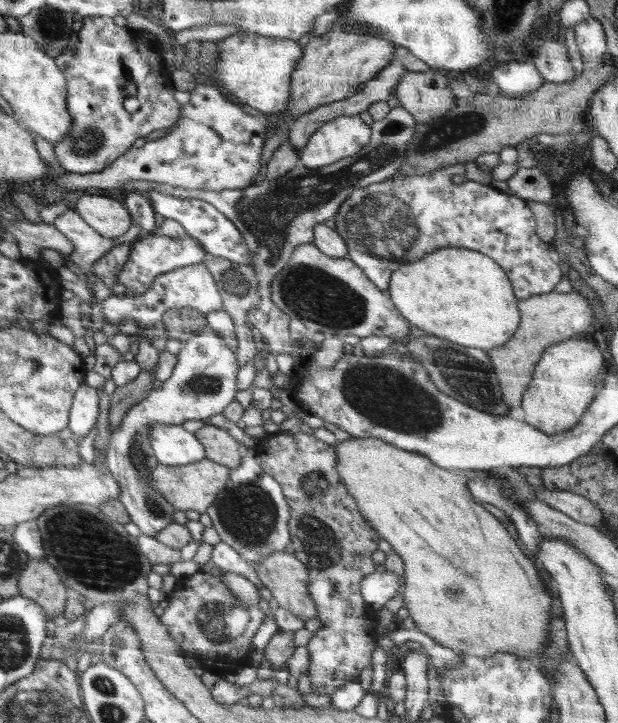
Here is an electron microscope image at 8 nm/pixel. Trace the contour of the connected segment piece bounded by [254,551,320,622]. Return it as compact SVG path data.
M285 551L273 552L261 558L254 567L260 582L270 590L280 607L287 608L290 612L297 614L304 622L310 618L317 618L320 611L318 608L314 608L315 601L309 592L308 567L302 564L297 556L286 554Z

